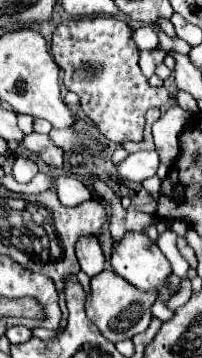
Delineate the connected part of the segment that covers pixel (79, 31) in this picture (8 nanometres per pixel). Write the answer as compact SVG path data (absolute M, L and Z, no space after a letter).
M115 17L69 19L55 27L51 55L63 69L63 83L81 99L81 109L111 143L143 141L145 113L169 101L167 89L151 89L139 69L139 49L131 41L131 27Z

